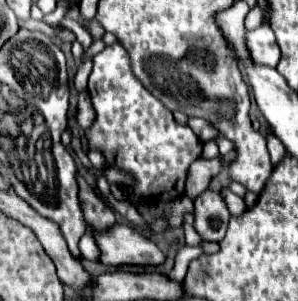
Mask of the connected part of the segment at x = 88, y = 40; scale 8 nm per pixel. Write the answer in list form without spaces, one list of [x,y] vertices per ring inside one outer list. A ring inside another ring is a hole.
[[[63,18],[61,26],[66,27],[75,33],[76,39],[82,44],[83,52],[89,48],[92,43],[92,37],[79,23],[69,18]]]

